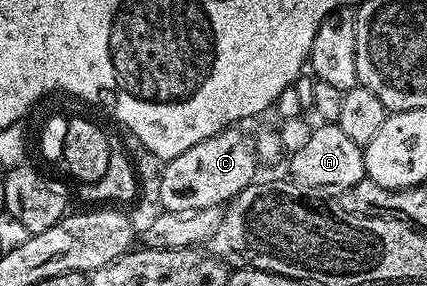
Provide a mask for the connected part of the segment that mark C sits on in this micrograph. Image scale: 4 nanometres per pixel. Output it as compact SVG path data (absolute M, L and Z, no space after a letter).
M224 130L213 138L205 138L205 142L197 142L197 146L189 146L185 154L177 154L177 158L166 161L165 174L161 174L161 194L158 203L166 211L201 210L202 208L219 208L235 199L241 190L245 190L256 179L255 164L257 156L249 140L239 130Z

